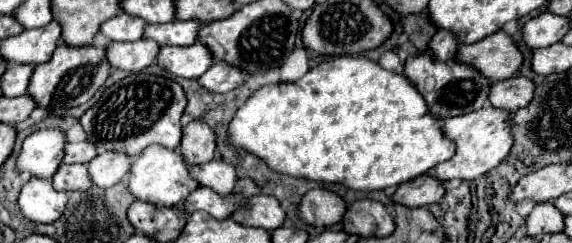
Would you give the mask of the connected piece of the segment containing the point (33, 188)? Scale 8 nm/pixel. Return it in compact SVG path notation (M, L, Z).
M30 178L18 198L22 214L34 222L54 222L66 208L70 192L58 192L52 188L52 180Z

